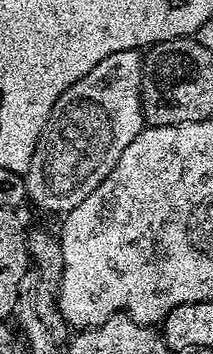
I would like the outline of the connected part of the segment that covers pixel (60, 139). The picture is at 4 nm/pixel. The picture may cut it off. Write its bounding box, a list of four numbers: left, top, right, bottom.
[26,51,146,216]

